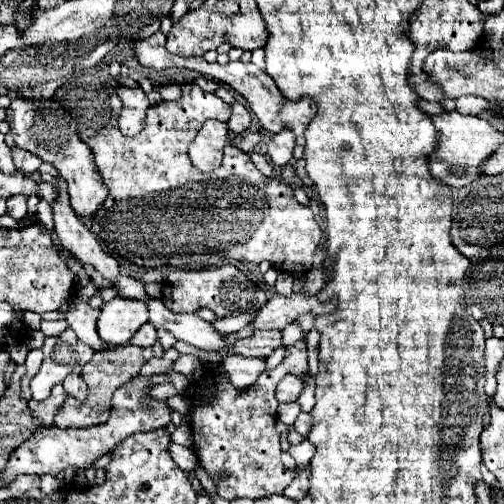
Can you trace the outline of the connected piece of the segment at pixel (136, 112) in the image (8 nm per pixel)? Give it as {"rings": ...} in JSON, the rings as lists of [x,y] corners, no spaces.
{"rings":[[[118,87],[118,97],[122,99],[122,111],[118,117],[118,125],[122,135],[134,137],[142,131],[146,121],[146,109],[150,107],[150,101],[146,99],[144,91],[140,87]]]}

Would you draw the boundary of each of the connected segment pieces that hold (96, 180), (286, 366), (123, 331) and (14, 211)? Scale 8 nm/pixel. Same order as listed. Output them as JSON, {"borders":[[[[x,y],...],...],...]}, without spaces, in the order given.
{"borders":[[[[12,99],[6,109],[6,123],[14,135],[18,147],[38,155],[42,161],[54,165],[58,173],[68,181],[70,203],[76,215],[94,215],[104,199],[108,197],[108,189],[102,181],[102,175],[96,169],[94,155],[86,143],[80,141],[76,133],[76,119],[66,115],[58,103],[48,101],[30,101],[30,99]]],[[[304,341],[294,343],[292,347],[288,347],[288,355],[284,357],[284,361],[274,367],[274,369],[266,369],[260,377],[258,383],[254,387],[250,387],[250,391],[234,391],[234,387],[230,387],[230,381],[226,375],[218,377],[216,373],[208,373],[204,375],[202,383],[198,383],[192,401],[194,405],[194,415],[192,415],[192,433],[194,433],[194,451],[198,455],[200,465],[206,469],[206,473],[214,479],[214,475],[222,475],[222,471],[230,471],[230,479],[224,479],[222,483],[218,483],[218,479],[214,479],[214,483],[218,485],[218,495],[222,499],[238,499],[238,497],[250,497],[250,499],[260,499],[260,497],[270,497],[274,493],[282,493],[284,487],[294,479],[294,471],[290,471],[280,455],[280,435],[276,431],[276,385],[278,381],[288,375],[294,373],[298,377],[306,375],[308,369],[308,349]]],[[[114,297],[100,311],[98,333],[108,345],[122,345],[128,343],[144,323],[148,323],[146,301]]],[[[14,195],[8,199],[8,215],[22,219],[26,215],[26,195]]]]}

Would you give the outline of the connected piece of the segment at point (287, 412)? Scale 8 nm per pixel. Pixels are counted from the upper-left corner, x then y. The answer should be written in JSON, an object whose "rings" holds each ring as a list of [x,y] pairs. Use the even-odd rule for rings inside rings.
{"rings":[[[280,403],[280,407],[278,407],[278,419],[288,427],[294,425],[298,413],[300,413],[300,405],[298,403]]]}

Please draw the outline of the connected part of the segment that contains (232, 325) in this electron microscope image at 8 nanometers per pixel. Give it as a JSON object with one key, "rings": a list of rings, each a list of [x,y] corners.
{"rings":[[[240,313],[240,315],[234,315],[234,317],[218,319],[214,323],[214,327],[222,333],[236,333],[236,331],[242,331],[248,323],[252,323],[254,317],[256,317],[256,313]]]}

